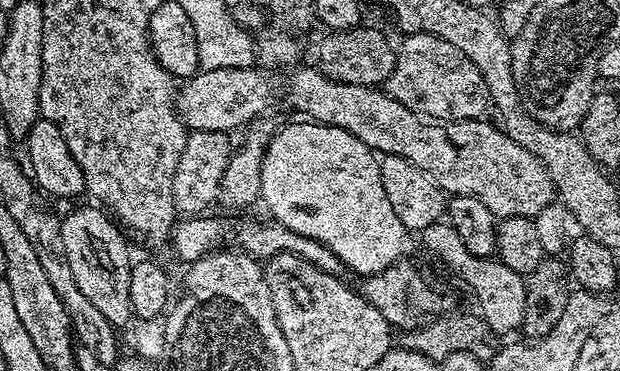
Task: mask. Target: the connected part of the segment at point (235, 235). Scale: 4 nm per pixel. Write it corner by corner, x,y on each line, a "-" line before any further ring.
185,216
173,227
171,247
185,264
192,264
201,258
206,258
214,252
224,251
226,248
236,248
242,254
249,254
258,260
268,260
277,254
294,254
307,260
315,268
328,274
340,275
343,265
339,256
314,238
299,236
299,232
291,232
283,224
266,220
266,222
252,222
245,218
236,222
233,218
209,218
210,216

